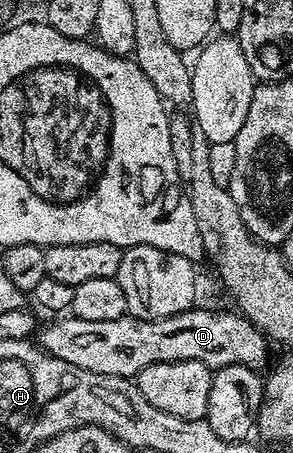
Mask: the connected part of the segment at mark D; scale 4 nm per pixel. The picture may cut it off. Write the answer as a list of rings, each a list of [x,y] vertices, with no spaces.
[[[193,308],[175,314],[169,318],[146,320],[125,316],[118,320],[82,320],[71,316],[60,316],[49,326],[41,325],[38,330],[38,344],[42,349],[58,360],[66,360],[78,368],[86,368],[86,372],[98,372],[106,376],[132,378],[142,372],[150,364],[159,362],[177,362],[178,360],[198,360],[209,368],[222,366],[248,366],[251,370],[259,371],[260,365],[268,358],[269,339],[252,323],[249,318],[239,312],[219,314],[216,310],[200,310]]]

